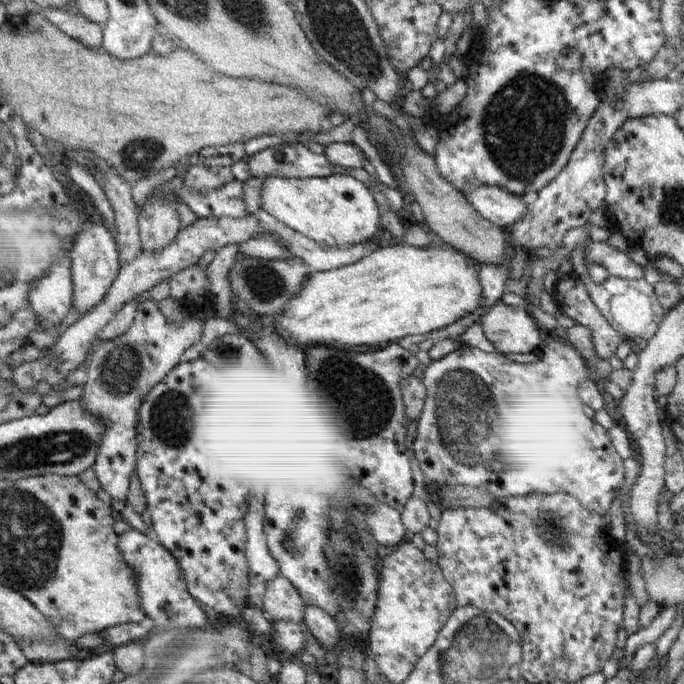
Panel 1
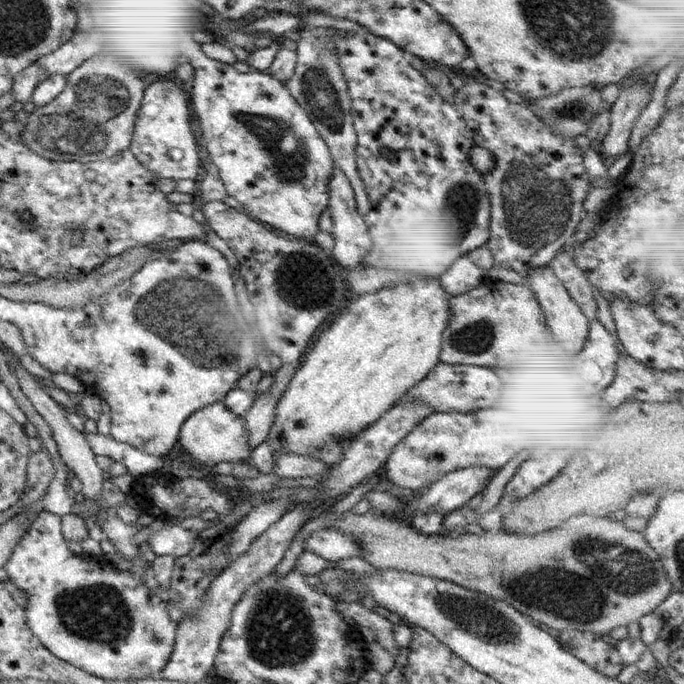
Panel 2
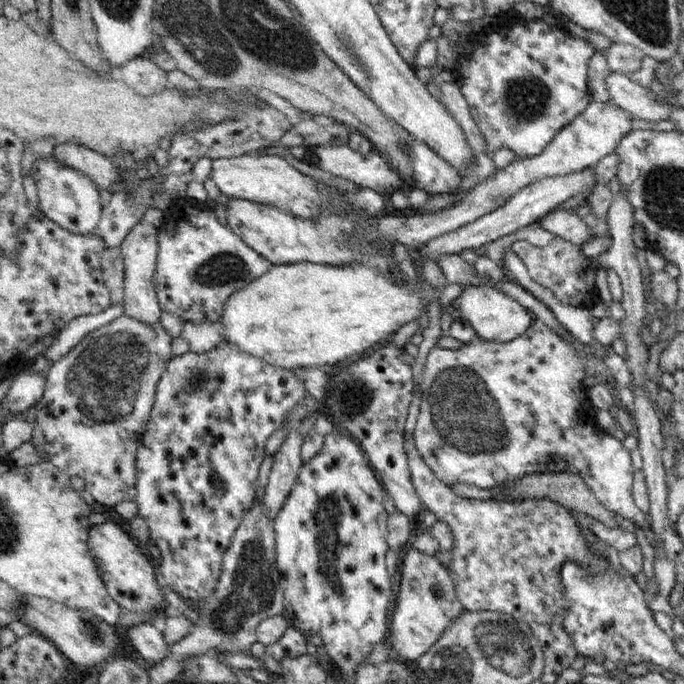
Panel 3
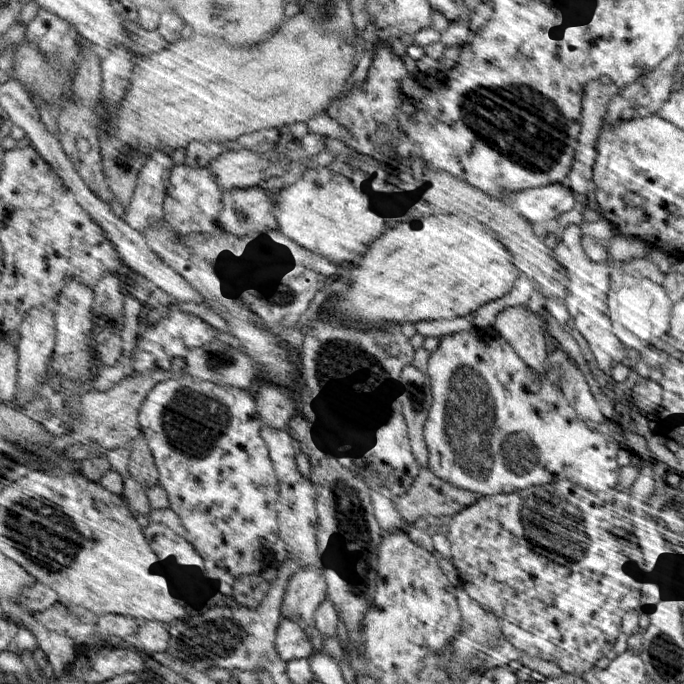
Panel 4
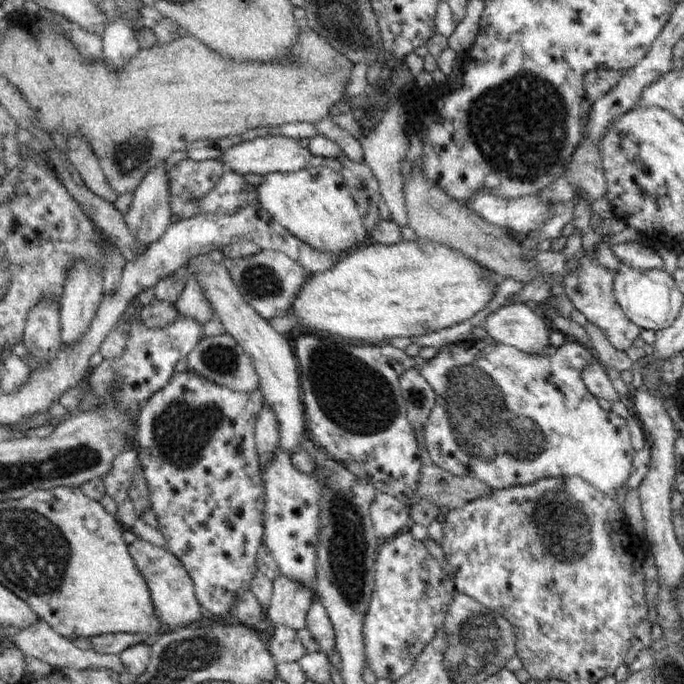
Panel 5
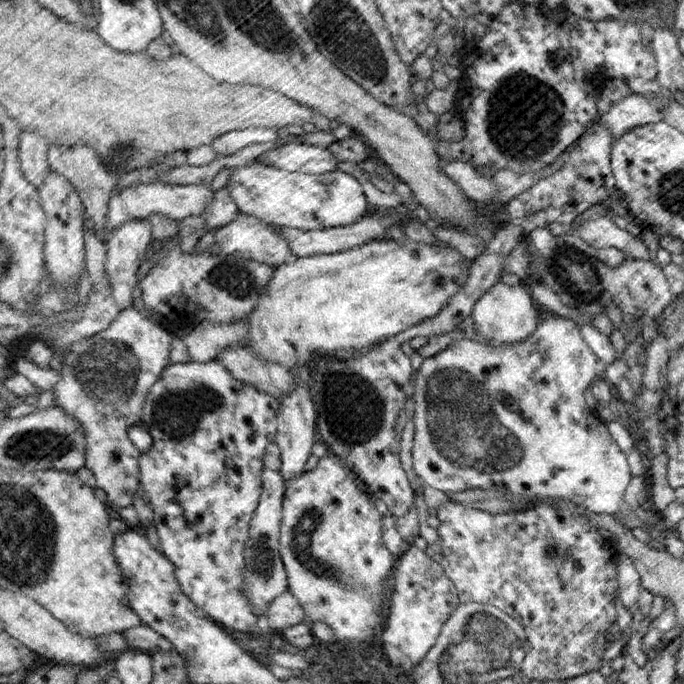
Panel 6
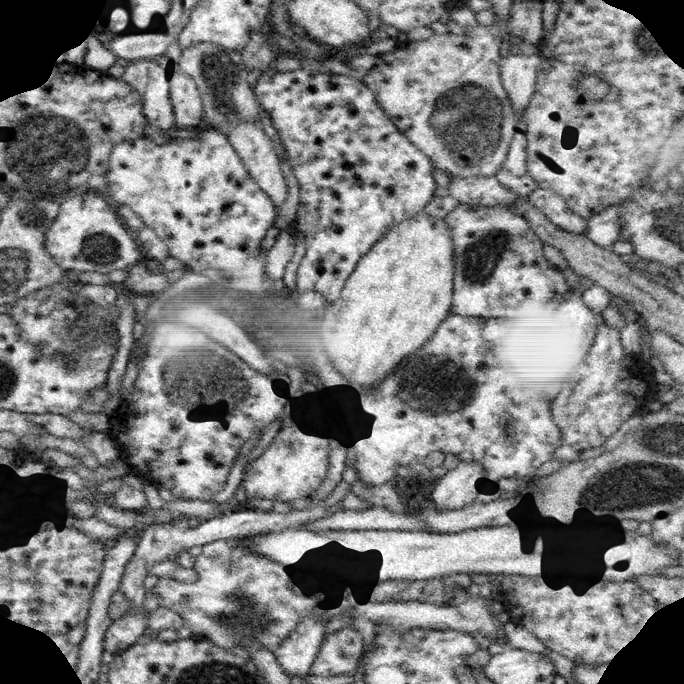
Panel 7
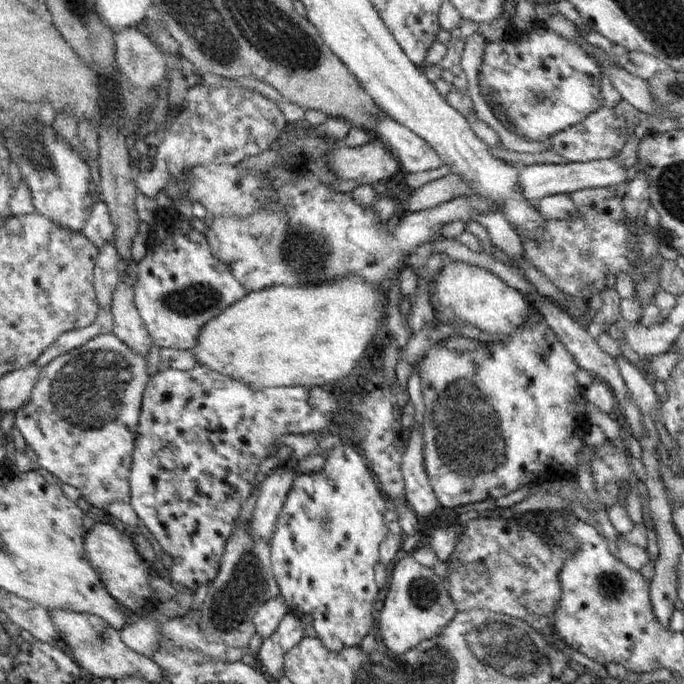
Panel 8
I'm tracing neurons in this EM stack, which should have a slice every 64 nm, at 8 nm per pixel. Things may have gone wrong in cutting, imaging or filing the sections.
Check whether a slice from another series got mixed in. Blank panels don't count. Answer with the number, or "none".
none

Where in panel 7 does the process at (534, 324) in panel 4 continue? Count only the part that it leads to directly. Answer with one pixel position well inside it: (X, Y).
(294, 465)

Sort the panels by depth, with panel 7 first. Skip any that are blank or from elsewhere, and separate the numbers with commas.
7, 8, 3, 2, 6, 1, 5, 4

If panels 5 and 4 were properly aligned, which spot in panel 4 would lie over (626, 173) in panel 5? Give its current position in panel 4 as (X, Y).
(626, 181)

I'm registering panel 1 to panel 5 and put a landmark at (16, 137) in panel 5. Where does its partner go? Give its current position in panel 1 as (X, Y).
(24, 136)

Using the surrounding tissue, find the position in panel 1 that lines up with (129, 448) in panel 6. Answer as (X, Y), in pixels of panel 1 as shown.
(126, 449)

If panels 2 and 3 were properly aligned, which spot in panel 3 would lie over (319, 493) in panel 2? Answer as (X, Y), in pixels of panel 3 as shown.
(439, 228)

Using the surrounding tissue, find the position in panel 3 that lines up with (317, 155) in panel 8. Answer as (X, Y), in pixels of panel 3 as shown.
(325, 152)

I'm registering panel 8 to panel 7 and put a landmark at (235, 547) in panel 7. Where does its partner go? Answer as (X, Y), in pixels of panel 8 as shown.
(571, 275)

